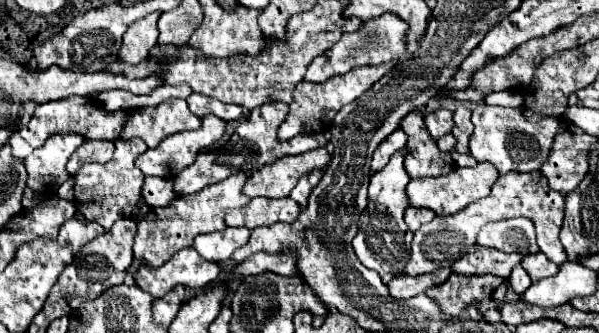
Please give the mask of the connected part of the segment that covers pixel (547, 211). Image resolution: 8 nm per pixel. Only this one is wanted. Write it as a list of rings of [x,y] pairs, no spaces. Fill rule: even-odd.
[[[510,171],[502,177],[498,177],[498,181],[494,183],[488,197],[470,203],[470,207],[466,207],[454,215],[436,217],[432,223],[426,223],[424,227],[420,227],[412,241],[412,251],[410,251],[410,259],[406,263],[406,271],[402,271],[402,273],[404,275],[422,275],[422,273],[432,273],[442,267],[450,267],[476,243],[476,235],[486,223],[502,221],[502,219],[510,219],[510,217],[528,217],[536,227],[536,239],[538,239],[540,251],[558,265],[562,265],[566,261],[566,253],[558,239],[562,219],[564,219],[564,197],[558,191],[552,191],[548,187],[546,177],[540,171],[532,171],[532,173]]]

